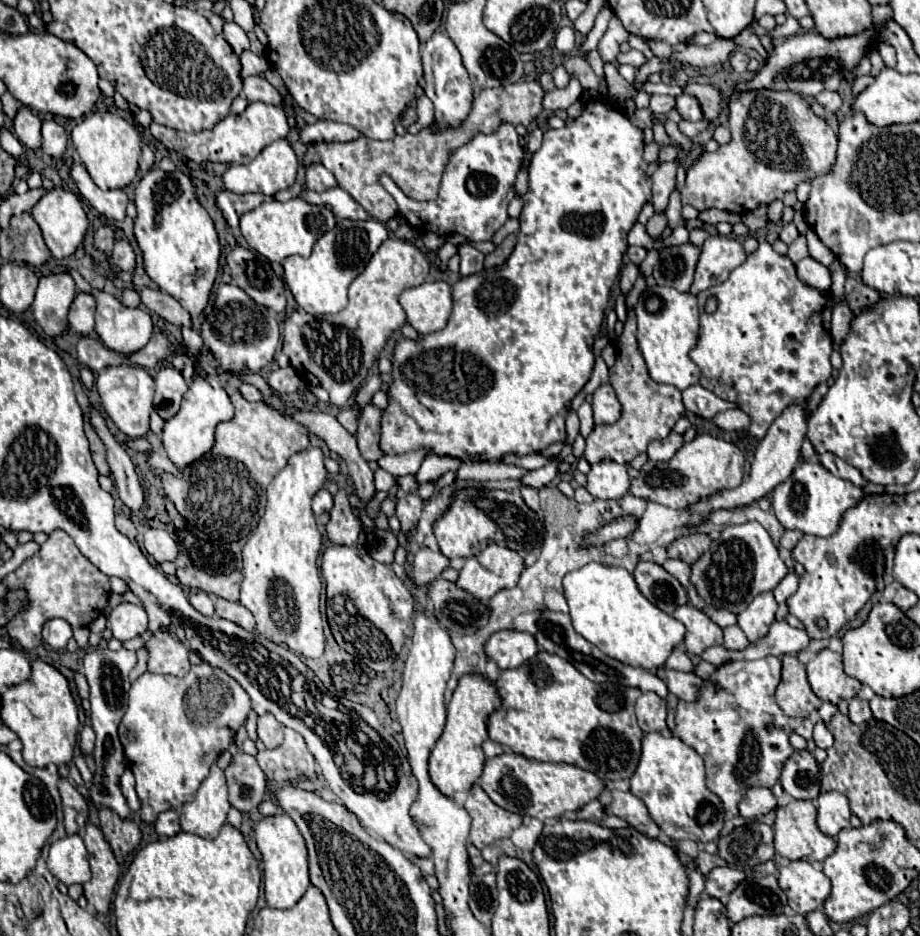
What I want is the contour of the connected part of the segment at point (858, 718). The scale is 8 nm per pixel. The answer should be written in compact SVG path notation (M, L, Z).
M855 696L849 700L849 718L853 724L861 724L861 722L867 722L871 720L871 708L869 708L869 702Z

